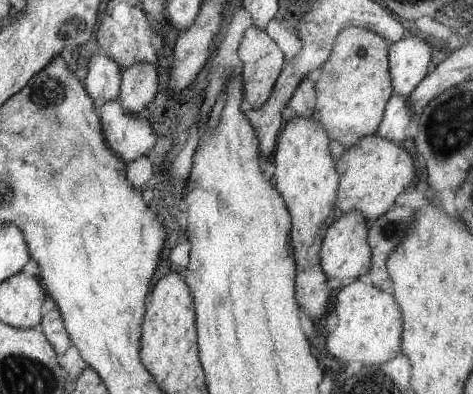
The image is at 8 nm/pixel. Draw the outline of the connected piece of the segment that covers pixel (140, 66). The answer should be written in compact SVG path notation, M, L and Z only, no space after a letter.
M134 63L130 69L121 71L121 84L118 94L120 105L138 115L145 111L158 93L158 73L150 63Z

